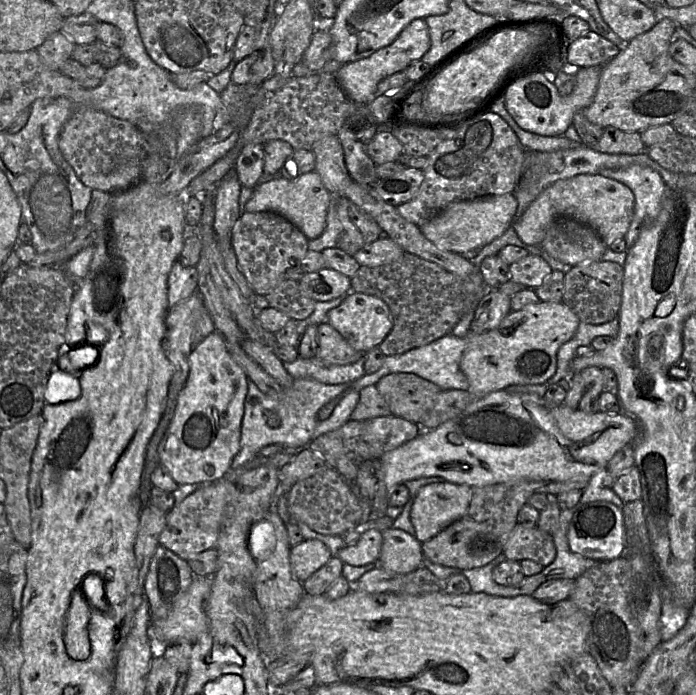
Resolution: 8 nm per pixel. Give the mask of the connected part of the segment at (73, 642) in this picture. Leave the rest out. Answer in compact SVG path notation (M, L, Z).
M81 588L74 591L66 615L63 640L67 654L74 660L86 660L90 655L87 625L91 606Z

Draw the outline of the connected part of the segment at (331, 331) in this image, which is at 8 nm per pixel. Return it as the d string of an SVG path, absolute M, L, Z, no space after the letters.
M329 323L317 326L316 357L332 365L347 365L358 361L366 353L355 350Z

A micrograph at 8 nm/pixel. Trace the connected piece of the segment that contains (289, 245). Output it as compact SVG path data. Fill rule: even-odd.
M244 212L232 230L231 244L238 267L255 295L266 296L284 279L287 269L297 266L308 252L308 239L289 220L271 212Z

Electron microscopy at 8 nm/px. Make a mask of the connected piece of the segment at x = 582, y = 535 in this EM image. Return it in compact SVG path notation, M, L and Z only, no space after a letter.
M593 501L580 506L568 526L571 551L597 561L610 561L625 555L626 528L620 507L606 501Z

